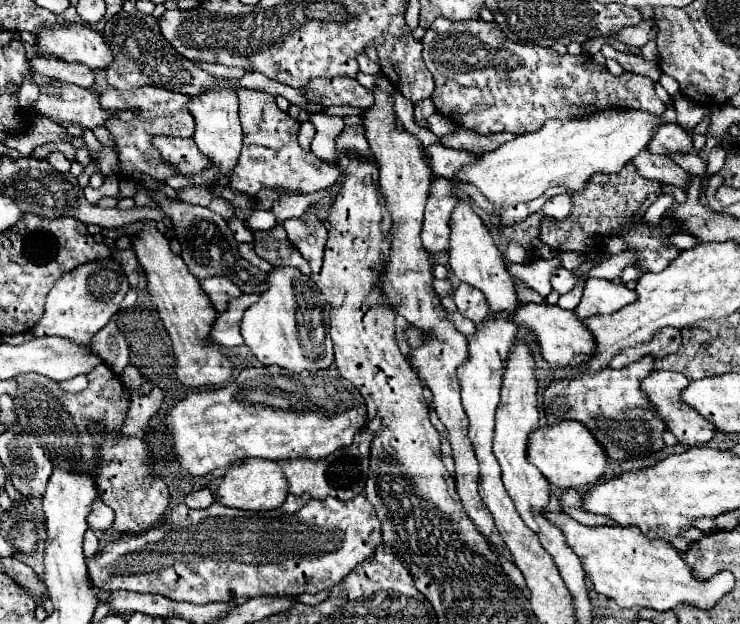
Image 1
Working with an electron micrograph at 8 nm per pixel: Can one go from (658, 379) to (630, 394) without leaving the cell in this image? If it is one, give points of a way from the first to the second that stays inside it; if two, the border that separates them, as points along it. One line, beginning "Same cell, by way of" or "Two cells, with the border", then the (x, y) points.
Two cells, with the border (656, 367), (640, 383), (640, 389), (645, 393), (649, 402), (652, 402), (655, 414), (658, 414), (659, 418), (663, 420), (666, 430)

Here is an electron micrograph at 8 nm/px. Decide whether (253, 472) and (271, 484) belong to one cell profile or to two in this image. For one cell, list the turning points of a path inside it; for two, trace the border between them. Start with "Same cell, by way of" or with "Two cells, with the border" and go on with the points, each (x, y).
Same cell, by way of (263, 479)

